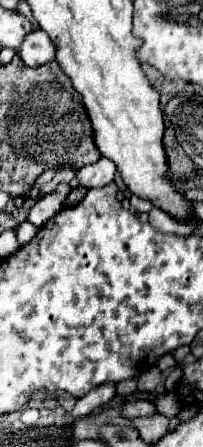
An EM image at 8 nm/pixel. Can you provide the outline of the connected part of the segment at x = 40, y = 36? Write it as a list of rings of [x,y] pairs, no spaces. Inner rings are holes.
[[[38,29],[36,33],[30,33],[30,37],[24,39],[20,57],[28,67],[46,65],[56,59],[56,47],[50,41],[50,37],[46,37],[46,33],[42,29]]]

